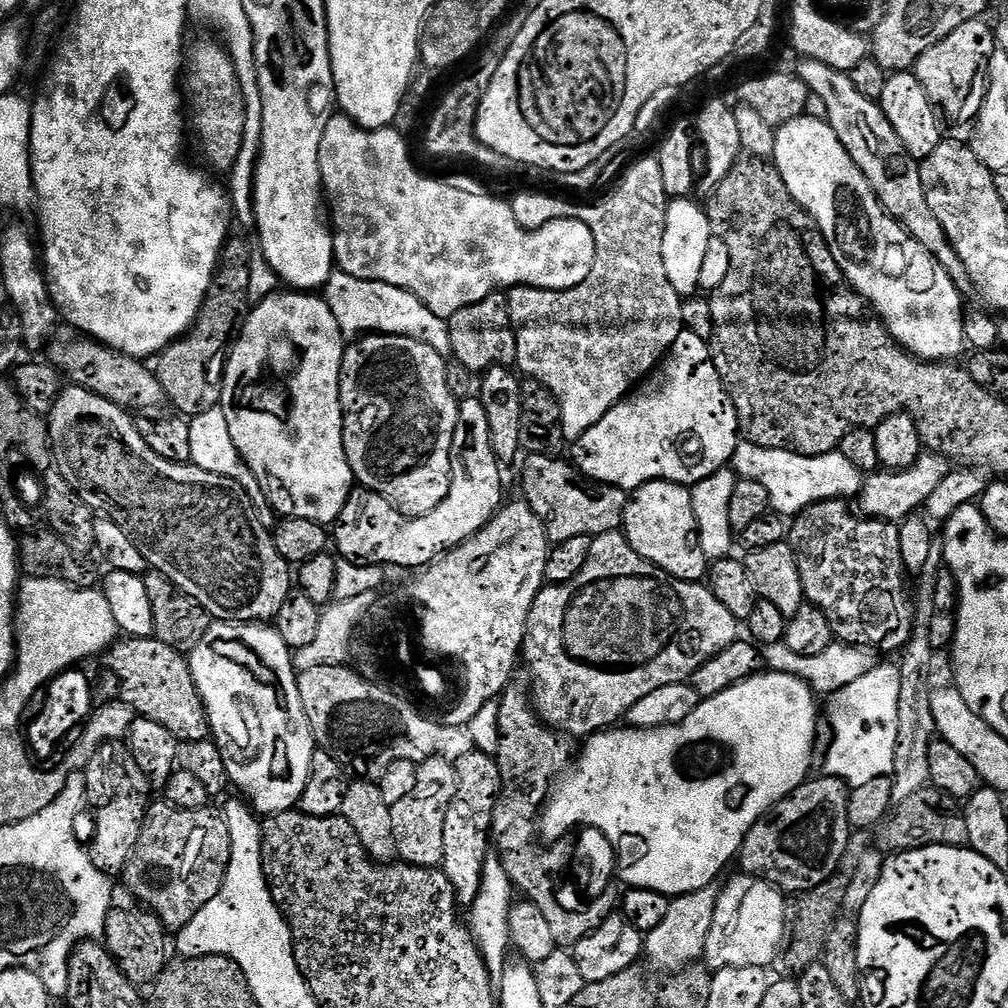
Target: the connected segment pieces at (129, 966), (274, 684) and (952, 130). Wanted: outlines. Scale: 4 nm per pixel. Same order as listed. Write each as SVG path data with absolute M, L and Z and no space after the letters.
M123 886L113 887L112 905L108 910L102 940L129 982L137 986L151 986L156 983L164 965L170 960L170 940L164 935L166 929L155 912L147 911L130 889Z
M235 622L213 623L206 630L206 634L202 634L202 642L198 642L196 649L190 653L190 663L196 689L202 698L204 709L208 715L208 731L211 739L215 740L218 750L222 754L222 762L226 762L229 781L233 785L236 783L237 790L241 792L237 793L257 813L263 814L265 817L274 816L278 812L293 811L299 805L300 796L303 794L308 784L308 779L311 777L311 758L318 749L316 740L312 737L312 728L308 725L306 710L302 706L302 698L298 694L298 682L296 681L298 671L293 664L293 655L293 650L288 648L286 642L283 641L282 634L276 631L275 627L269 626L264 622L253 622L251 624L237 624Z
M977 18L962 22L954 34L946 34L942 42L930 46L922 58L918 58L914 75L922 82L926 98L930 98L936 119L942 125L942 132L949 141L968 142L976 115L982 110L984 96L988 92L988 57L997 51L996 34L987 19Z

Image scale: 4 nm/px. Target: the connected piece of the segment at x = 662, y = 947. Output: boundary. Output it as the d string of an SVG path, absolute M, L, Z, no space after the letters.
M709 886L677 896L669 903L666 918L662 918L659 926L654 926L654 930L647 933L644 942L644 956L656 967L653 969L657 973L683 972L703 957L706 938L710 935L710 926L714 922L714 910L718 906L720 894L719 887Z

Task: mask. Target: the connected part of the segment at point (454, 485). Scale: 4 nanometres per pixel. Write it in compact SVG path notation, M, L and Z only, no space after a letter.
M479 398L461 399L459 405L452 448L452 481L446 498L430 514L407 517L381 495L368 488L353 487L332 532L335 549L337 546L343 559L358 565L382 564L418 570L475 536L500 511L505 499L504 484L500 481L502 464L496 459L494 446L490 446L486 410L482 410Z

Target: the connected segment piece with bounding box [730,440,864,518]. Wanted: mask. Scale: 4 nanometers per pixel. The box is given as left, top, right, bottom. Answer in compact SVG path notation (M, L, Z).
M742 440L736 444L730 464L741 479L761 483L770 495L771 511L784 518L794 518L818 501L857 497L864 481L863 473L839 450L825 455L806 456L777 448L760 447Z

